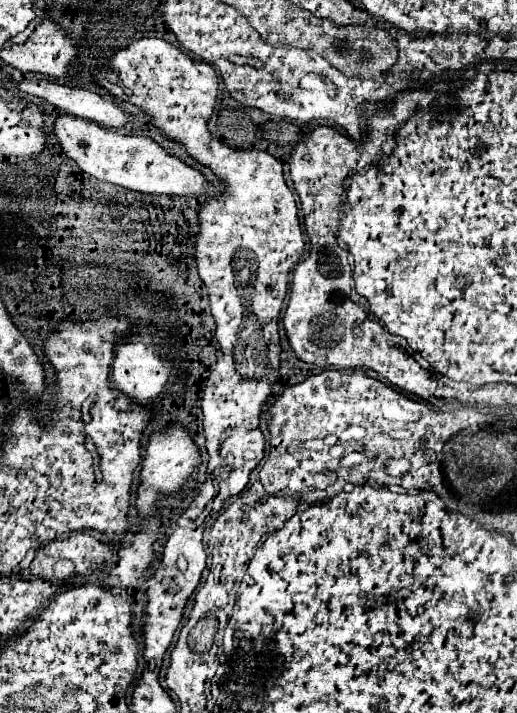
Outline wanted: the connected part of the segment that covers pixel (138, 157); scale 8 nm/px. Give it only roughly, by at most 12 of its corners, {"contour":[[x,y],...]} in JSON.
{"contour":[[58,115],[62,151],[88,175],[154,195],[210,183],[148,137]]}

